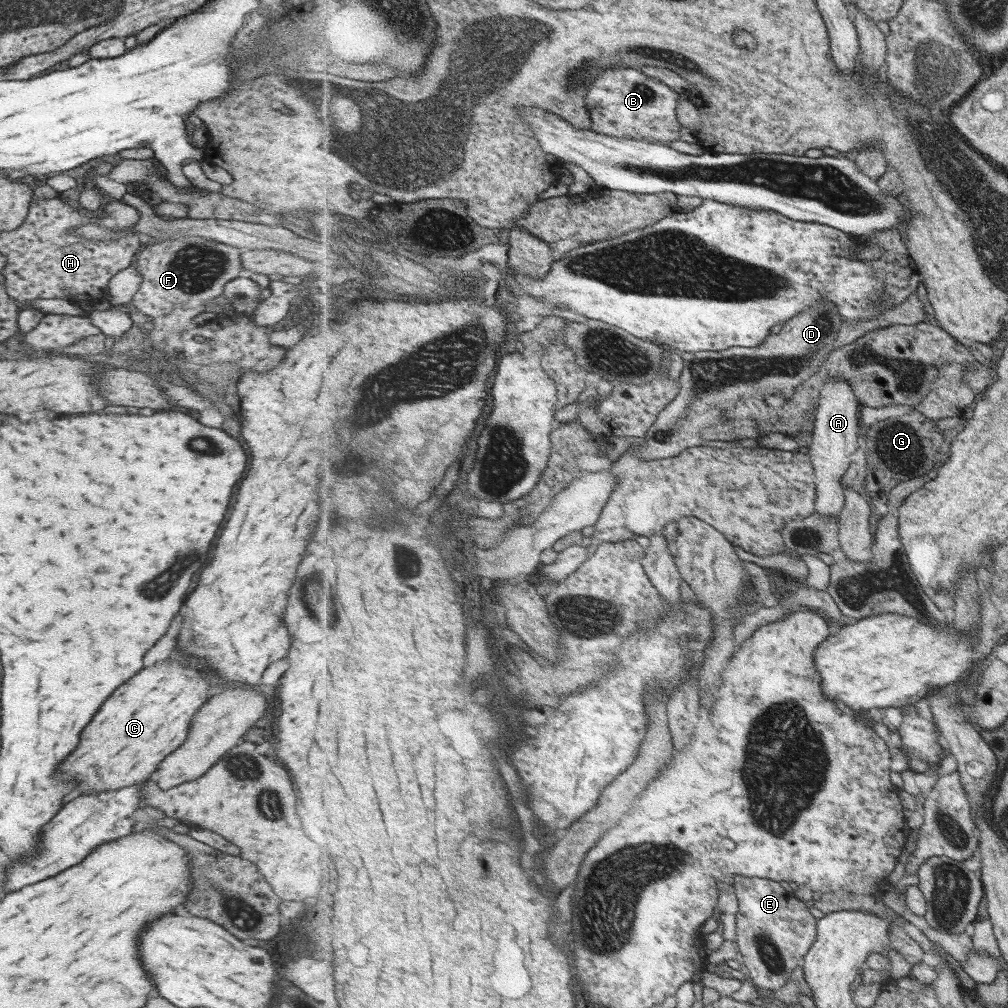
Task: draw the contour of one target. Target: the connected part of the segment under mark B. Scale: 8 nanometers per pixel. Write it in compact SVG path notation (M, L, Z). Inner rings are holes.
M629 67L603 69L594 80L586 104L592 113L592 130L607 136L667 144L681 138L681 123L675 109L677 91L668 84Z

